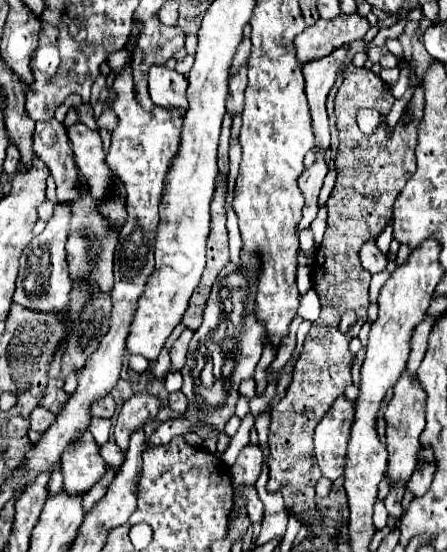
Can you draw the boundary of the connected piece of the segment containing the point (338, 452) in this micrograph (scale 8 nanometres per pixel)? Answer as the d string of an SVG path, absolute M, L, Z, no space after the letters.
M339 396L329 414L314 431L314 450L325 478L335 482L345 470L345 450L349 442L349 426L353 424L353 404Z

